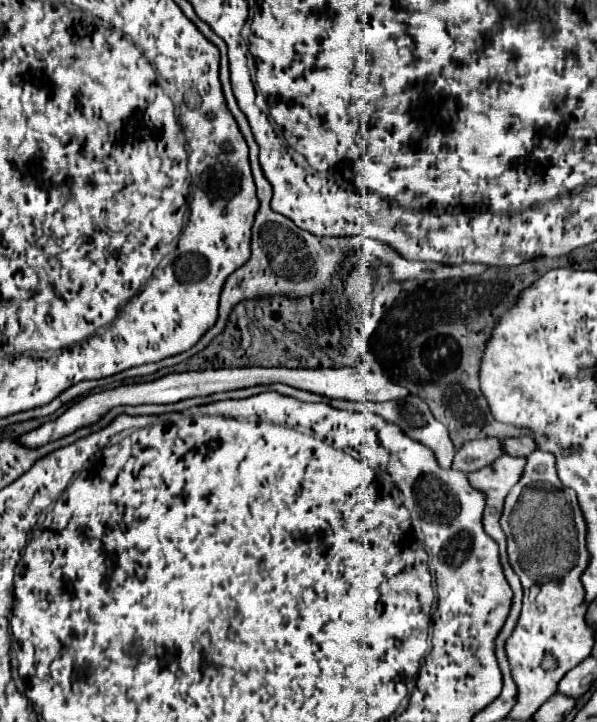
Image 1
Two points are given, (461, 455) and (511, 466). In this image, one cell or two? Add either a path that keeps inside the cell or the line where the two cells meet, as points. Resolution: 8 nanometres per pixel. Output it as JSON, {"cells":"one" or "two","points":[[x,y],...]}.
{"cells":"two","points":[[466,474],[479,471],[479,469],[486,467],[490,462],[504,454]]}

